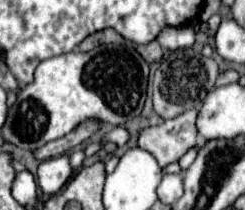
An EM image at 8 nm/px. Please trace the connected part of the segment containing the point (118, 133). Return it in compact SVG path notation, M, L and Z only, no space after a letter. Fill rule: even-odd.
M115 127L113 131L103 135L103 143L115 143L115 145L123 145L129 139L129 133L123 127Z

